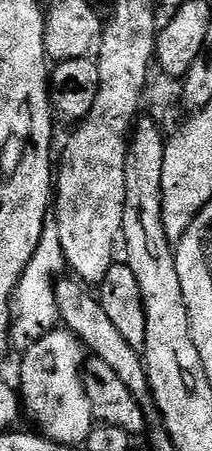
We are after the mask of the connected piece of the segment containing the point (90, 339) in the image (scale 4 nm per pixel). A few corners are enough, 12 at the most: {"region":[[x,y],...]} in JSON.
{"region":[[74,276],[56,281],[59,322],[158,419],[140,351]]}

